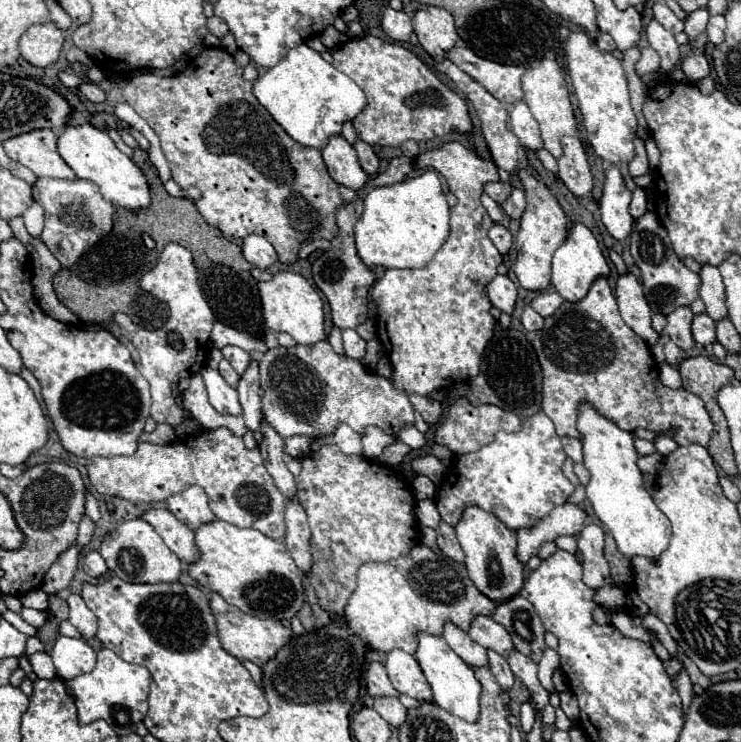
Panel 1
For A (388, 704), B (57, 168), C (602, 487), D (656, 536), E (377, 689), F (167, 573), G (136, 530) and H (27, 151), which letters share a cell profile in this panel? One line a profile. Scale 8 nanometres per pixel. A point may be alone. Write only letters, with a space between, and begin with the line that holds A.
A
B H
C D
E
F G

